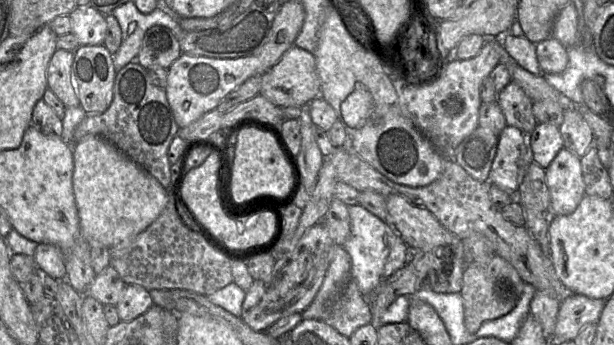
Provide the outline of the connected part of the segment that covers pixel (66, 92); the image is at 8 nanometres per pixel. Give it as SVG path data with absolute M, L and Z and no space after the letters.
M57 49L48 65L48 88L55 93L66 108L80 106L72 79L73 62L74 52Z

